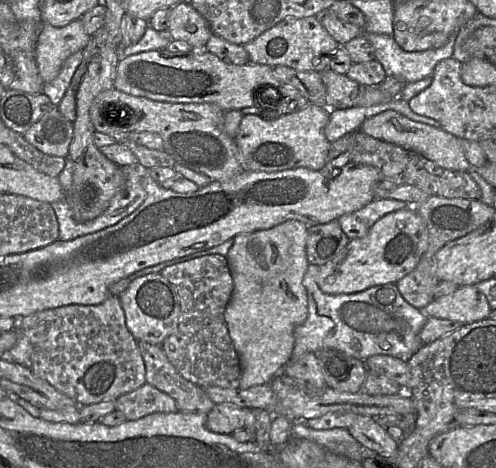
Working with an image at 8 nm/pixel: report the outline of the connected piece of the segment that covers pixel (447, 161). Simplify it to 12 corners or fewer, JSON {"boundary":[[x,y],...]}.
{"boundary":[[387,110],[360,130],[441,168],[473,169],[459,138]]}

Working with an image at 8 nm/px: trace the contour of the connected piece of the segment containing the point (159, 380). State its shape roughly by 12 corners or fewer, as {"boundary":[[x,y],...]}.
{"boundary":[[138,341],[146,383],[181,412],[209,413],[204,388],[183,378],[161,346]]}

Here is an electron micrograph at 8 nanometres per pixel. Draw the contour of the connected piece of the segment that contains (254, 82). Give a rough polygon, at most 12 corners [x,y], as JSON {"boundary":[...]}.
{"boundary":[[204,50],[121,57],[113,88],[223,111],[264,110],[273,67]]}

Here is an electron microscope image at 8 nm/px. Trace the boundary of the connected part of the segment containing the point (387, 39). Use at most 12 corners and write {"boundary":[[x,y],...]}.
{"boundary":[[363,32],[386,75],[407,83],[453,58],[454,32],[437,49],[403,50],[392,36]]}

